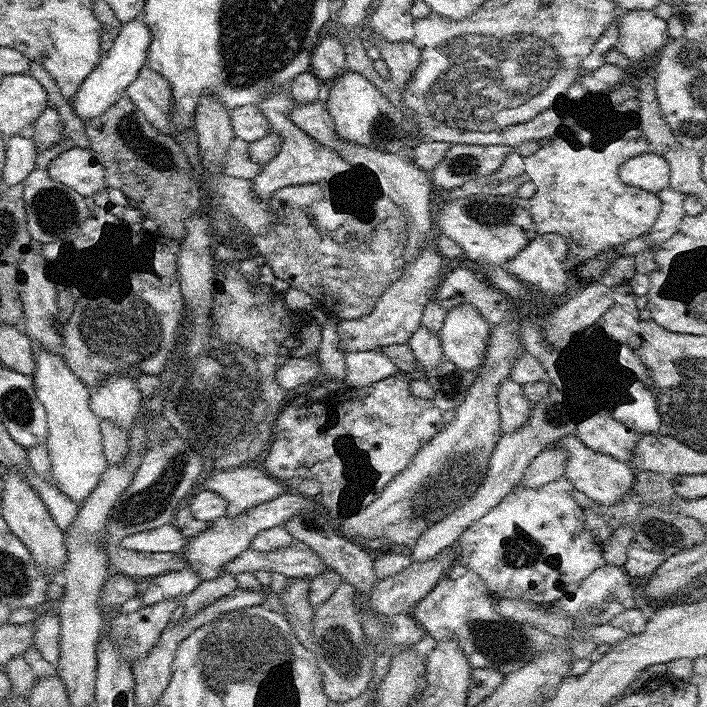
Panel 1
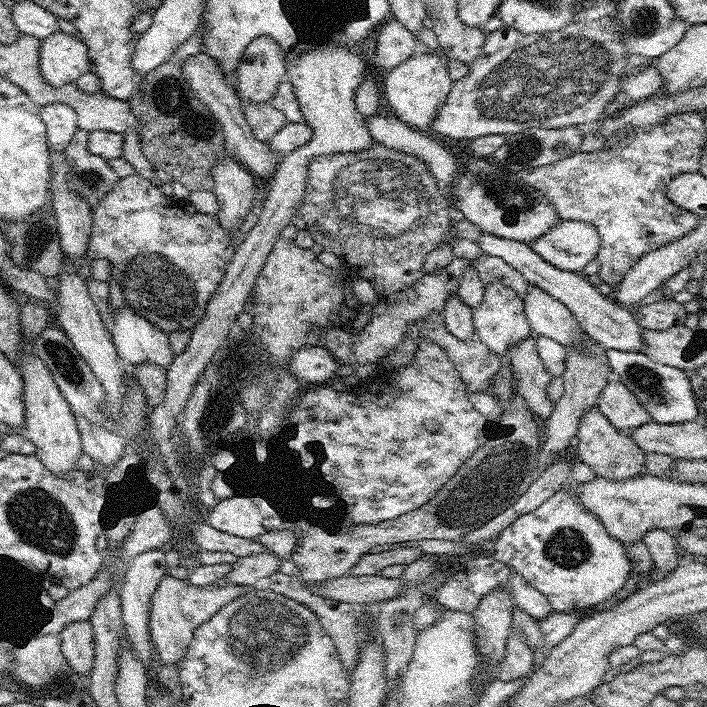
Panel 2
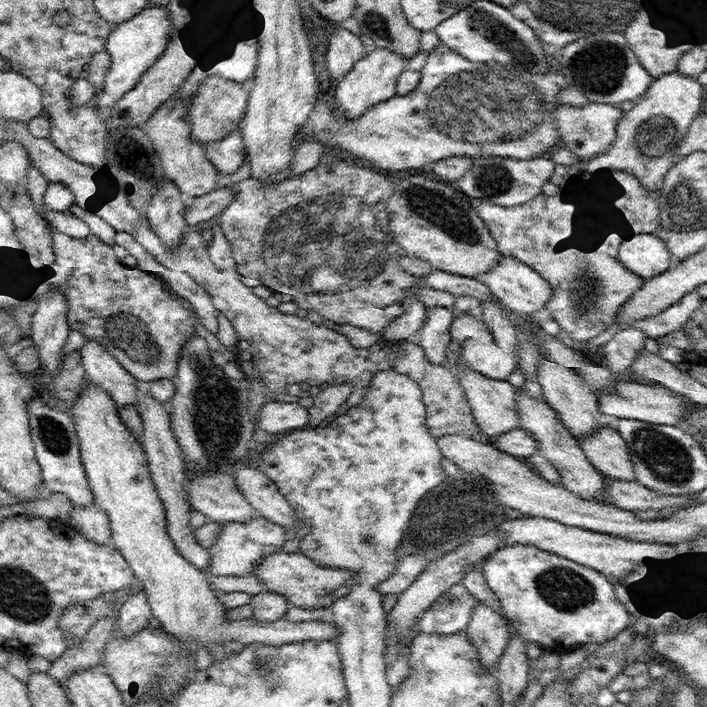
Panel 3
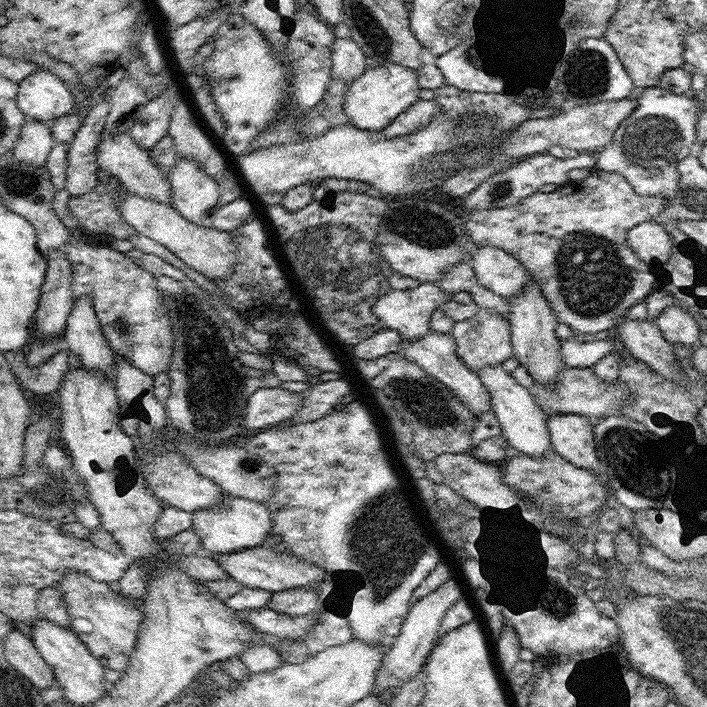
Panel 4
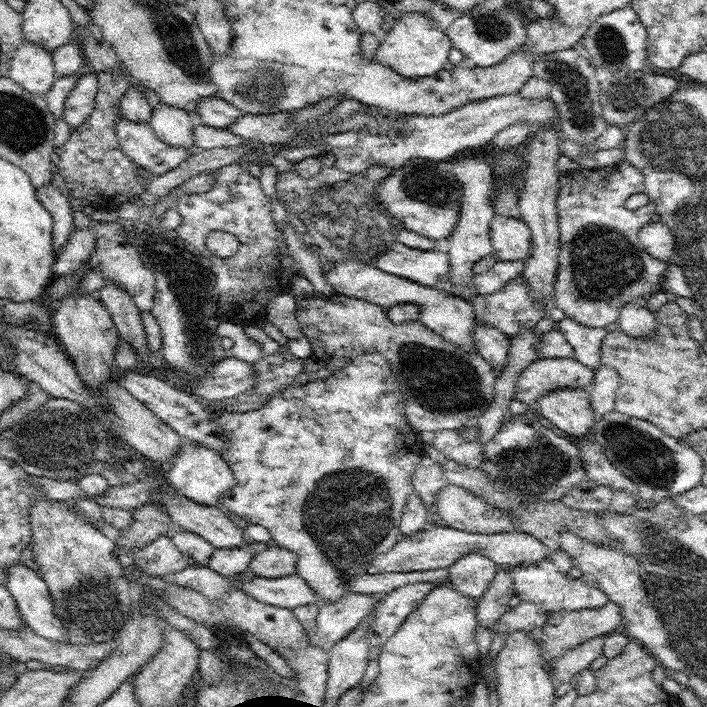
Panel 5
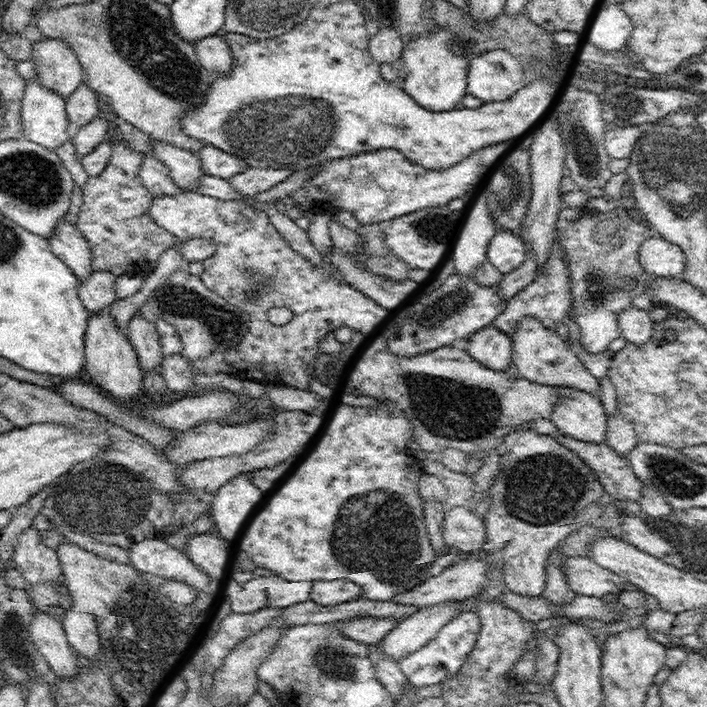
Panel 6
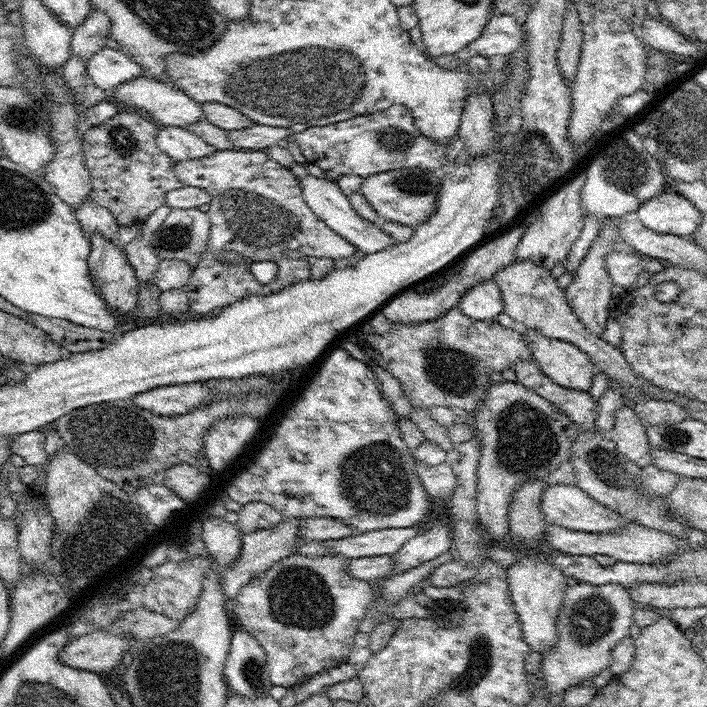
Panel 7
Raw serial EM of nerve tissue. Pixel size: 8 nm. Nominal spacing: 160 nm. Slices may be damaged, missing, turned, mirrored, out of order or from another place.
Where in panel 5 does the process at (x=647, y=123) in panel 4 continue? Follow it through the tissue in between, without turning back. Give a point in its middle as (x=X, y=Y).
(x=674, y=145)

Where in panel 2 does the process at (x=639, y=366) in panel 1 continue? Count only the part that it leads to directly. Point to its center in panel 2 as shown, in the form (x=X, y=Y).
(x=611, y=324)

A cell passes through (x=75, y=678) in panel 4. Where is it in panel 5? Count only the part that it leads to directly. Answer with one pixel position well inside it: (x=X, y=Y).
(x=30, y=591)

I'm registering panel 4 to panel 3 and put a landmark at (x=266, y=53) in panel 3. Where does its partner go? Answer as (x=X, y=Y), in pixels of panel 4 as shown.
(x=255, y=66)

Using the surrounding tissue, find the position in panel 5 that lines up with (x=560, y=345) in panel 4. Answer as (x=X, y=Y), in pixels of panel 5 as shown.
(x=567, y=331)

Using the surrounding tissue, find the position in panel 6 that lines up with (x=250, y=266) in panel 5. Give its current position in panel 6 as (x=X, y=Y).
(x=279, y=317)

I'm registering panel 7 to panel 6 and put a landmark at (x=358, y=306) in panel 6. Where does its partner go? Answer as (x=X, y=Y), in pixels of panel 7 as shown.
(x=347, y=250)

